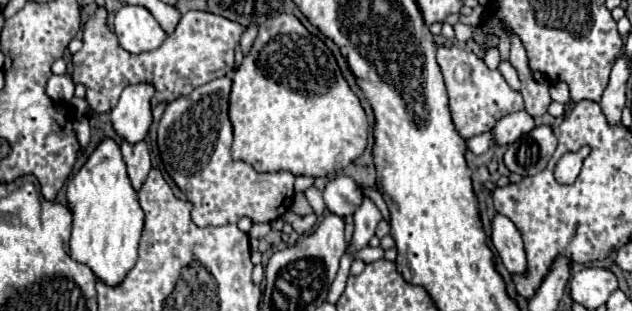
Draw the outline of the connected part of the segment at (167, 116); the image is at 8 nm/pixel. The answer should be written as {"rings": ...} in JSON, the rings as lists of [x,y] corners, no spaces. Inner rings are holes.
{"rings":[[[230,77],[212,79],[196,87],[188,97],[172,101],[158,123],[162,163],[194,205],[192,221],[198,227],[238,223],[240,217],[250,217],[254,223],[274,221],[290,209],[294,199],[294,175],[290,171],[260,173],[250,163],[232,157],[230,91]]]}

